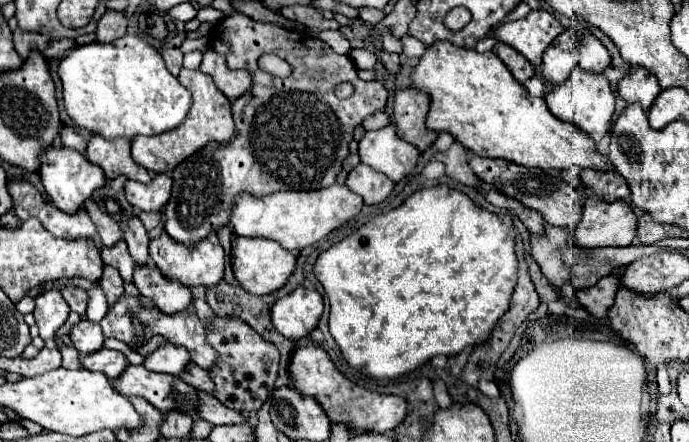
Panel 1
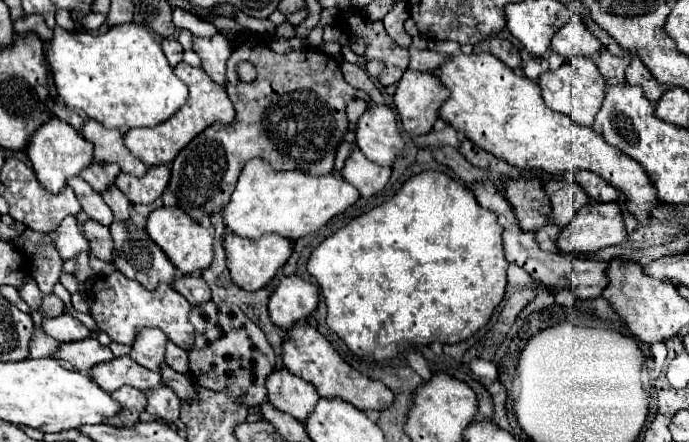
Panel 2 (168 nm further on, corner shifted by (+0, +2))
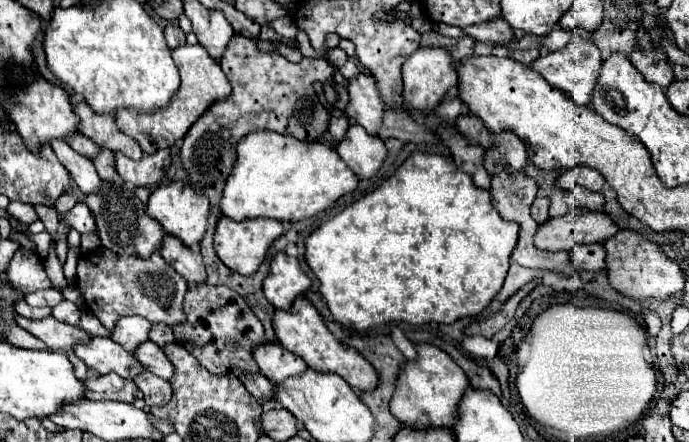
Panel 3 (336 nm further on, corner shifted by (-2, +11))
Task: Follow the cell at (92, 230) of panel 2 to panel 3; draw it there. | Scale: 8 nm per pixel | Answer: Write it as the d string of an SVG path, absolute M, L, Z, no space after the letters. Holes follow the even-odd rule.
M75 204L69 212L61 212L59 214L71 228L83 232L95 232L95 222L91 216L91 210L85 204Z

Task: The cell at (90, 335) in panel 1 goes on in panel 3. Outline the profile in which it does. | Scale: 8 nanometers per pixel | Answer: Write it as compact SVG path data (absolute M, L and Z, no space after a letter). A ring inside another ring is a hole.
M61 300L55 308L53 308L53 318L57 318L59 322L65 322L65 324L77 324L79 322L79 308L69 302L69 300Z

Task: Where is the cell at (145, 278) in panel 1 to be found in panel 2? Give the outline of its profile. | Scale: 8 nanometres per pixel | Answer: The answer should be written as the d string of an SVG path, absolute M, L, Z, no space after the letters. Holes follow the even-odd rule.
M113 221L109 229L111 229L111 237L115 241L115 261L113 263L127 279L139 281L149 291L157 289L157 285L161 285L161 283L173 285L177 269L173 269L173 263L167 261L165 253L161 253L157 249L157 245L153 245L153 241L149 241L149 235L145 229L135 227L133 221L125 221L125 223Z

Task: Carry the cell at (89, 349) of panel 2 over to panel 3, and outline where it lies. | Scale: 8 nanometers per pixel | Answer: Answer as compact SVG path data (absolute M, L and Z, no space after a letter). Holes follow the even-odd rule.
M17 316L15 320L23 330L27 330L29 334L43 340L51 350L69 350L69 348L73 348L75 342L89 338L89 334L83 332L79 326L63 324L63 322L55 320L53 316L47 316L43 320L31 320L31 318Z

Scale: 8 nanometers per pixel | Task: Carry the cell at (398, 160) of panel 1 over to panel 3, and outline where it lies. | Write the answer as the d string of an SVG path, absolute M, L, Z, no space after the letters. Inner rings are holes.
M357 74L349 78L349 104L345 108L345 116L353 118L361 124L371 136L381 128L381 118L385 114L379 90L375 80L367 74Z

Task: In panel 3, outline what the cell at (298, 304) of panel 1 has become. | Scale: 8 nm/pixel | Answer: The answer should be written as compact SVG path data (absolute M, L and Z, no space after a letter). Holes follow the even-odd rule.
M285 252L273 254L269 274L263 280L263 292L275 308L291 308L293 300L309 290L309 286L311 280L301 272L297 258L291 258Z

